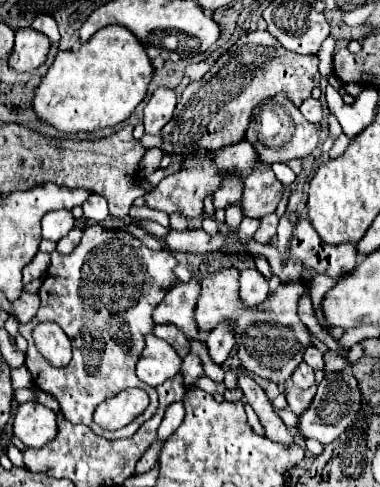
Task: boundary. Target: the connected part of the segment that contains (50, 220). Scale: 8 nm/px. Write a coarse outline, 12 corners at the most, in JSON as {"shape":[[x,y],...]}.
{"shape":[[70,210],[42,218],[42,238],[58,242],[74,228]]}

